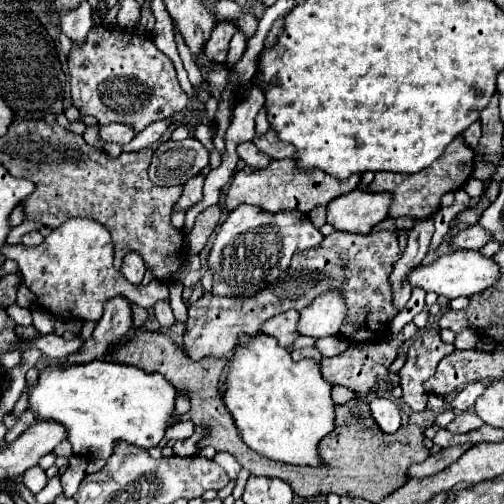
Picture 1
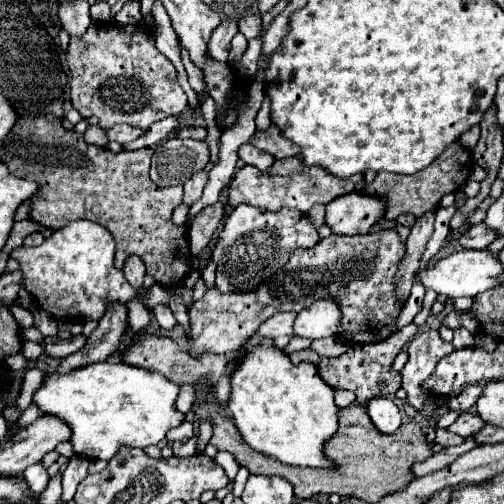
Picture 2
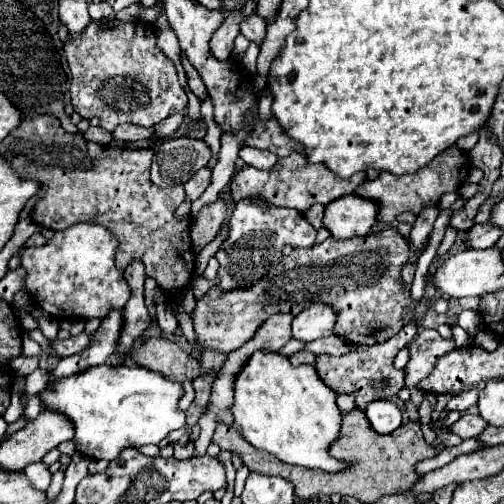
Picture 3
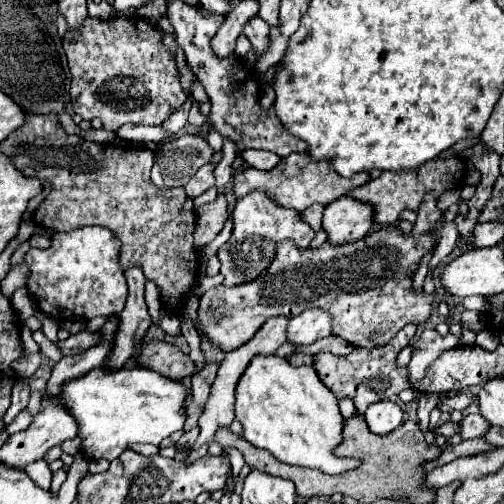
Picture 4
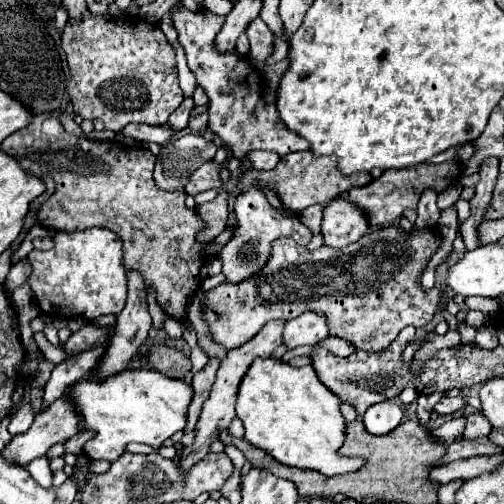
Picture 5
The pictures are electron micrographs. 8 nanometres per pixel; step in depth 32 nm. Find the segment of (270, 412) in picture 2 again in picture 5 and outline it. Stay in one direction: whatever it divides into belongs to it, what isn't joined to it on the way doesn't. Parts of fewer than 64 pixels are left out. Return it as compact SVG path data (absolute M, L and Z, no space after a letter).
M256 358L248 372L244 374L244 380L238 388L238 402L236 402L236 416L244 424L244 438L256 446L266 450L272 458L276 458L282 464L296 466L296 468L308 468L318 470L324 476L338 476L358 470L364 460L362 458L346 458L338 454L338 448L344 442L344 430L346 422L340 414L340 398L332 394L324 384L320 384L316 372L312 366L294 368L278 358Z

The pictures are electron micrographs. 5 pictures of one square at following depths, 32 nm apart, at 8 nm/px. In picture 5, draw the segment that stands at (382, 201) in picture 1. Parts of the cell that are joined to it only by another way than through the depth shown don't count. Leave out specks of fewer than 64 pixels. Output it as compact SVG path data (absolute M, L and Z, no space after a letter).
M336 198L324 208L322 234L324 244L332 248L342 248L360 240L368 232L368 228L370 224L368 220L364 220L364 212L360 212L360 208L352 208L348 200Z

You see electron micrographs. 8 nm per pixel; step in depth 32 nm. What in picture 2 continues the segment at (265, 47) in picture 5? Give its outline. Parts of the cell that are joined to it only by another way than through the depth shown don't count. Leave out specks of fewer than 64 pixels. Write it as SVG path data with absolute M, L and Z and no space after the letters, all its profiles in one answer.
M246 14L238 16L239 31L246 37L247 40L258 36L261 30L262 19L260 16Z

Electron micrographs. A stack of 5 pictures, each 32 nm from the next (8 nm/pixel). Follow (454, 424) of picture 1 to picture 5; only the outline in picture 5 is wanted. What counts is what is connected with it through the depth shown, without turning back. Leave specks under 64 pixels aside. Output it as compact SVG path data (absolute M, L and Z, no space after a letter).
M476 412L466 416L466 426L464 426L464 434L462 438L480 438L480 436L488 436L492 430L492 426L488 424L488 420Z

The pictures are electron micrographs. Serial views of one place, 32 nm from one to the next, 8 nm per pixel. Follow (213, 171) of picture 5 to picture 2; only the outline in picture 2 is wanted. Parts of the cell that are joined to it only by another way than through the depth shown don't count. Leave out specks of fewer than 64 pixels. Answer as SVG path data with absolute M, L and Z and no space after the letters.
M196 172L186 184L184 184L184 198L182 198L182 204L190 206L194 202L198 202L202 198L202 188L206 184L206 178L208 178L208 172Z

